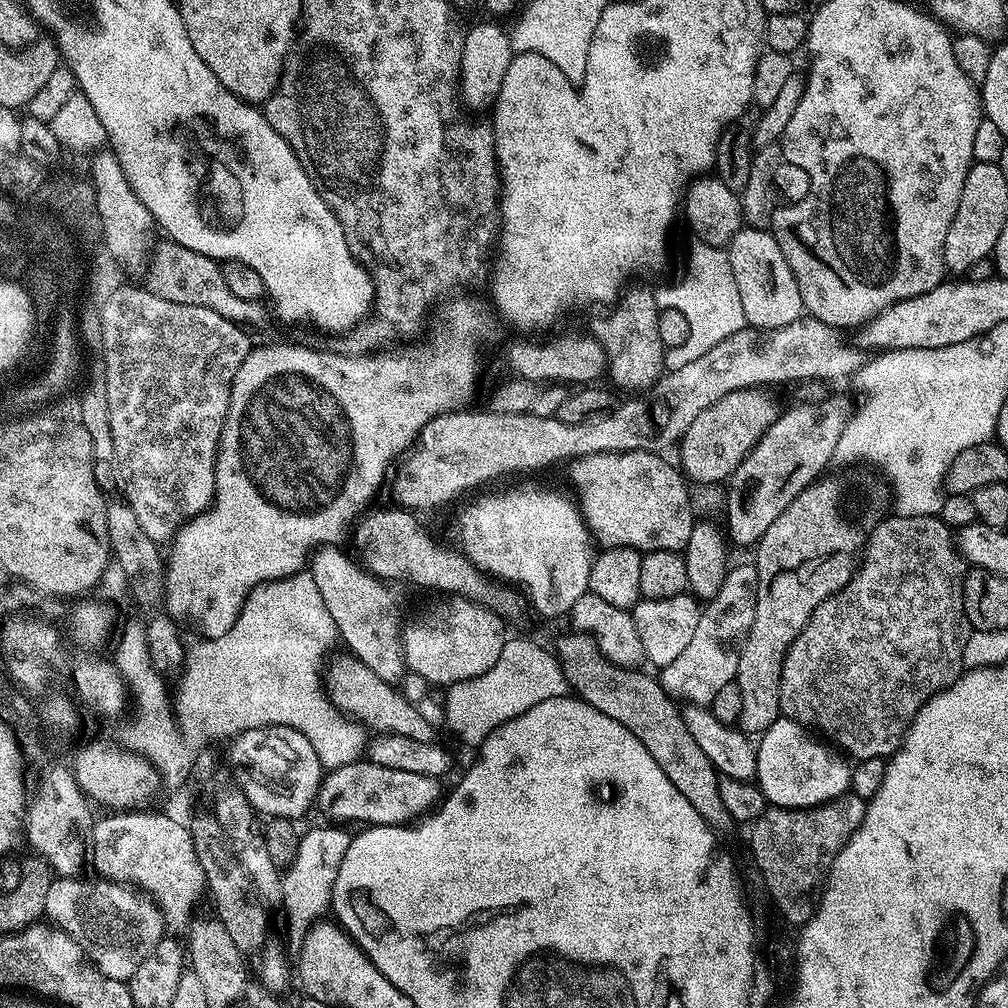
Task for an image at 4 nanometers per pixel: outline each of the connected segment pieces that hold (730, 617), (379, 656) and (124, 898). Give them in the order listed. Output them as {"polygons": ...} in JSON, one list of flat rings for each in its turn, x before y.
{"polygons":[[[752,562,740,564,737,568,736,565,729,567,722,590,718,590,718,594,703,605,698,627,686,650,682,650,670,666,659,669,659,682,673,700,685,700,683,703,688,706,708,706,714,702,722,686,735,681,740,648,750,634,750,626,754,626,759,577,760,572]],[[325,546,310,560,310,575,322,592,323,601,334,620,337,635,364,666,393,686,407,677,403,644,403,625,398,606,383,581,348,558,339,547]],[[103,878,84,879,53,879,50,890,46,890,44,916,55,927,66,933,84,951,90,963,103,976,127,982,131,980,134,970,138,970,142,958,146,958,146,954,150,954,150,950,154,950,154,946,158,946,158,942,165,939,166,925,164,916,161,915,159,908,152,903,151,899,123,884,114,884,112,881]]]}

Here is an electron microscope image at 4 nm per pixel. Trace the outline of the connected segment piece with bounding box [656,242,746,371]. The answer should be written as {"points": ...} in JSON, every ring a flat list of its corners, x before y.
{"points":[[693,243,693,248,688,252,688,269,684,272,684,277,677,284,672,284,669,288,659,289,656,292,656,304,661,310,673,308,685,316,689,326,689,338,683,342,682,346,674,346,664,353,664,366,667,371,681,369,682,366,694,362,694,358,702,358,706,350,718,346,718,342,723,342,725,338,730,338,730,334,738,334,746,325,742,314,742,298,738,294,738,282,734,282,734,270,730,270,730,258,723,248,715,248,709,244]]}

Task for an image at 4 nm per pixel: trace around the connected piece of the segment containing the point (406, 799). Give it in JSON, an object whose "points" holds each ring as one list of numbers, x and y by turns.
{"points":[[361,758,355,764,331,769,321,779,318,808,321,808,332,822,361,820,361,825,364,826,408,826,431,813,441,803,440,784,441,781,434,776,410,774,410,770,394,770,390,766,374,764,367,758]]}

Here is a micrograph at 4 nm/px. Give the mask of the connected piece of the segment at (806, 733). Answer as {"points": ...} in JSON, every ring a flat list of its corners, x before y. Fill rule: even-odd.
{"points":[[787,718,775,720,759,737,755,747,757,772,754,780,769,805,777,808,813,808,849,791,852,783,849,761,798,722]]}

